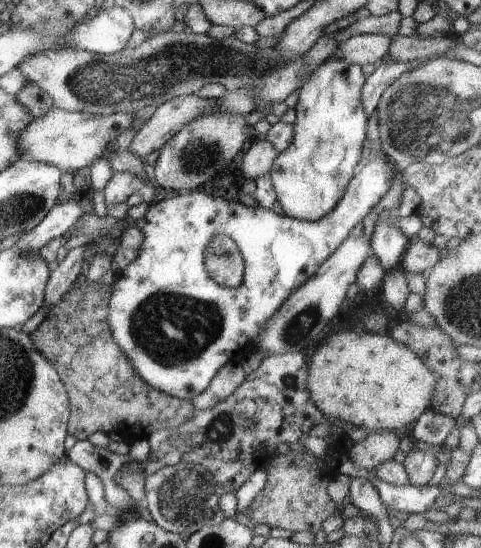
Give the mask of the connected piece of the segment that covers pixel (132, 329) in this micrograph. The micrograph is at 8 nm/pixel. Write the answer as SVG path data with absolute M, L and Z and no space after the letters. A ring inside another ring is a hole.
M377 112L368 118L366 136L366 146L364 147L365 153L360 172L351 180L351 182L349 182L349 186L347 186L343 198L341 198L339 204L333 208L333 212L325 214L321 220L315 222L293 219L285 215L281 216L281 214L277 214L277 212L271 212L271 210L266 210L262 207L253 208L252 206L244 206L230 194L217 194L207 189L178 192L177 196L173 196L173 198L169 198L169 200L161 200L161 202L157 203L152 202L149 205L149 210L147 210L145 216L136 222L136 228L139 228L141 233L145 234L145 238L138 249L137 258L135 258L135 260L133 260L133 262L131 262L124 270L115 274L115 280L112 284L112 296L109 302L109 314L105 319L109 322L109 328L111 328L111 333L113 334L113 338L115 338L115 342L121 346L121 350L123 350L125 356L131 360L131 365L135 368L135 372L137 372L151 388L161 390L161 392L165 392L165 394L170 396L175 396L177 399L192 402L197 394L201 394L201 392L207 390L209 382L215 378L215 374L217 374L225 364L229 364L229 362L240 362L255 350L255 342L257 338L261 336L261 330L265 328L267 320L283 306L283 302L293 294L294 290L301 287L301 284L305 284L305 282L315 274L320 268L320 265L325 262L325 260L328 260L329 256L331 256L331 254L347 240L353 228L361 223L365 216L367 216L389 192L398 169L389 159L389 156L385 154L385 150L383 150ZM217 234L229 236L229 238L237 244L238 250L243 258L244 274L241 285L239 285L238 288L225 288L225 286L219 286L219 284L215 284L215 282L211 280L207 273L204 264L204 251L205 248L207 248L207 244L213 240L213 236L217 236Z

